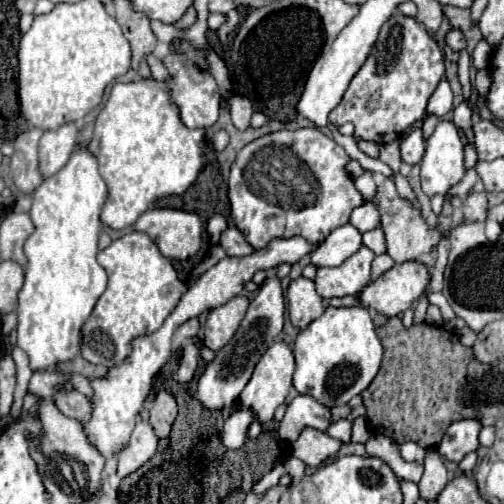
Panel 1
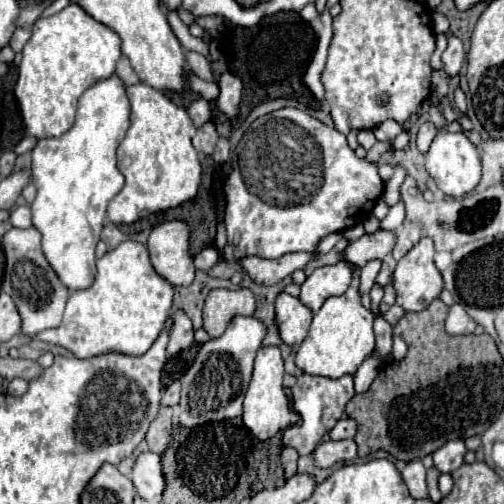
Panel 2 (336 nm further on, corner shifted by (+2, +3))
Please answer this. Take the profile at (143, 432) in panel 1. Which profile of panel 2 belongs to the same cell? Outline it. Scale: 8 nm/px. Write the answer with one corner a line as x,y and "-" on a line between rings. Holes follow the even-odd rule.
146,451
136,457
132,475
130,475
138,495
146,501
152,501
162,495
164,491
164,477
160,467
160,455

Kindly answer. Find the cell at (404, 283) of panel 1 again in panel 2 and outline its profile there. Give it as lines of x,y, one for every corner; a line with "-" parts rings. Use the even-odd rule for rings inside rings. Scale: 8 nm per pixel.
424,237
396,265
392,285
404,311
426,309
442,291
442,275
434,265
434,243

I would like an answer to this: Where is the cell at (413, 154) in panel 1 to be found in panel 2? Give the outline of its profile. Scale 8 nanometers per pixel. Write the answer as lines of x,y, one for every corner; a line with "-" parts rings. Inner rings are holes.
426,121
426,123
420,125
420,129
418,129
418,133
416,133
416,147
418,147
420,153
426,153
426,151
428,151
430,141
434,139
436,133
438,133
438,129
434,127
434,123

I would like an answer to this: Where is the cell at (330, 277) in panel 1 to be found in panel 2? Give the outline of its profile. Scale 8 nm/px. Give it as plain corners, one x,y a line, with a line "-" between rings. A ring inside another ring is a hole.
344,261
314,269
314,273
308,275
308,279
302,283
302,303
316,313
328,297
346,293
352,283
352,275
354,269

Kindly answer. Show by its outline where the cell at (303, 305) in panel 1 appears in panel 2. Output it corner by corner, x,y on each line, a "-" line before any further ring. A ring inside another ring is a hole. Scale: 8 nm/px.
280,293
276,297
276,323
286,345
300,345
310,329
312,311
298,297

